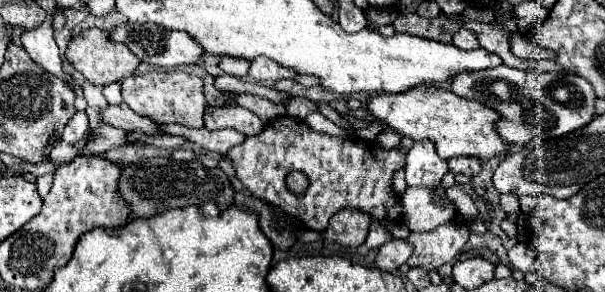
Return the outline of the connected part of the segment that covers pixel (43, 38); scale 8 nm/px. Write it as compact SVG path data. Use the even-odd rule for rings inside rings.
M51 16L43 22L41 28L35 28L35 30L29 30L29 32L23 32L21 36L21 42L27 50L27 54L31 56L31 60L41 66L43 70L47 70L49 74L57 76L59 80L63 80L77 98L83 96L83 88L79 84L73 82L73 78L63 70L63 60L61 60L61 54L59 54L59 48L53 40L53 28L51 28Z

